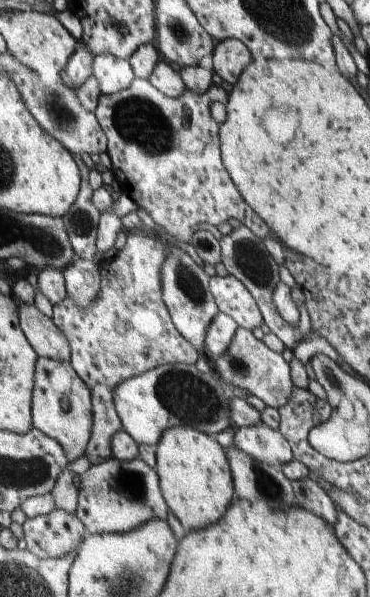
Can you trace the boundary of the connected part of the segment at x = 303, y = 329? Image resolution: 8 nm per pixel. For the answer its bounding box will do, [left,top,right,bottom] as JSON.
[220,225,312,350]

